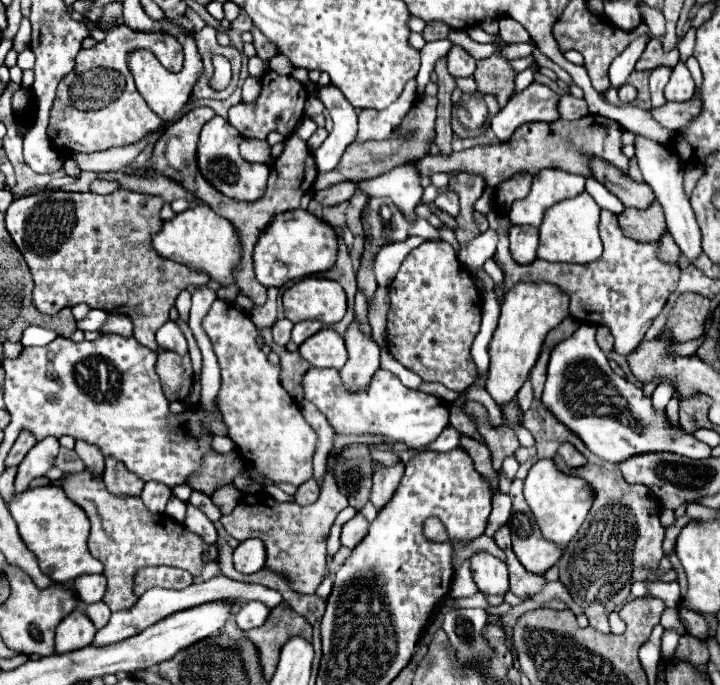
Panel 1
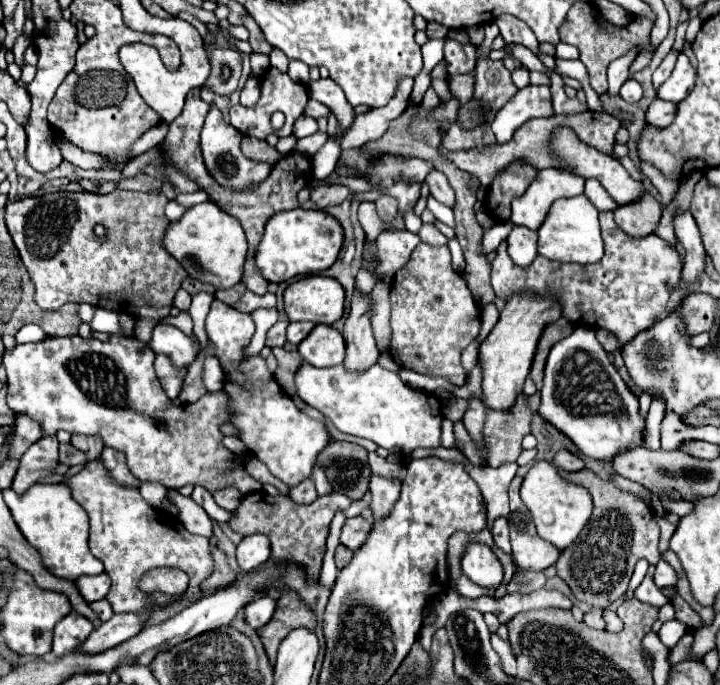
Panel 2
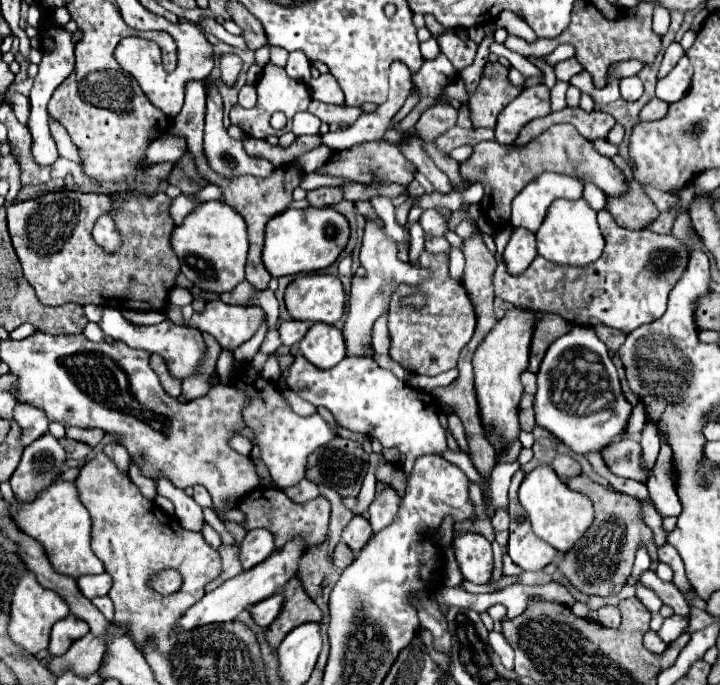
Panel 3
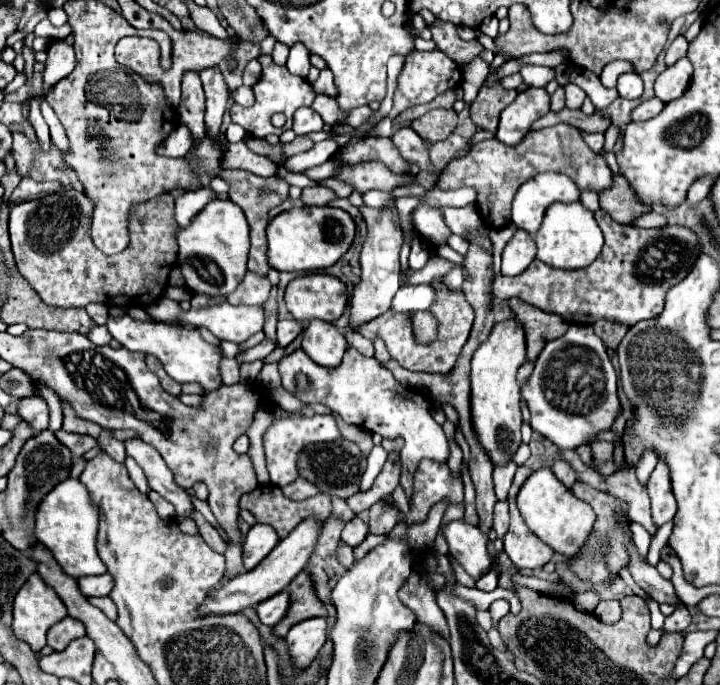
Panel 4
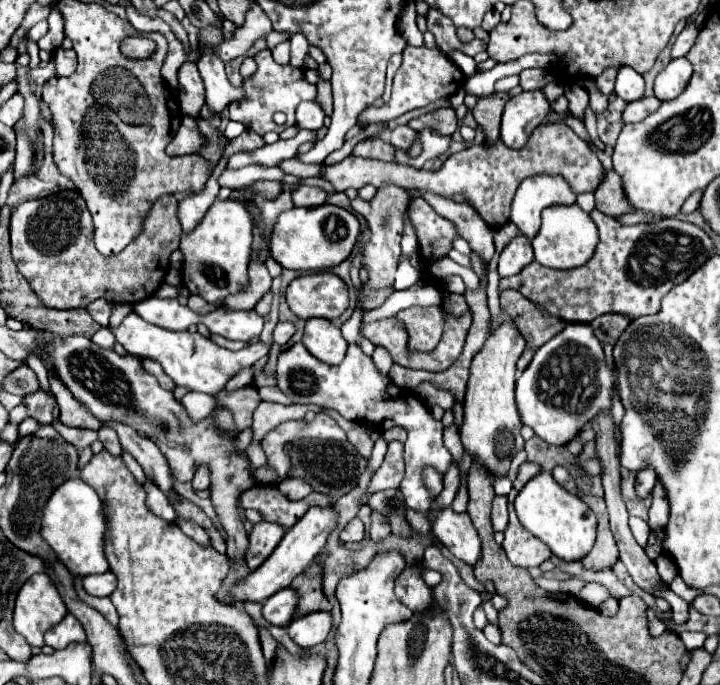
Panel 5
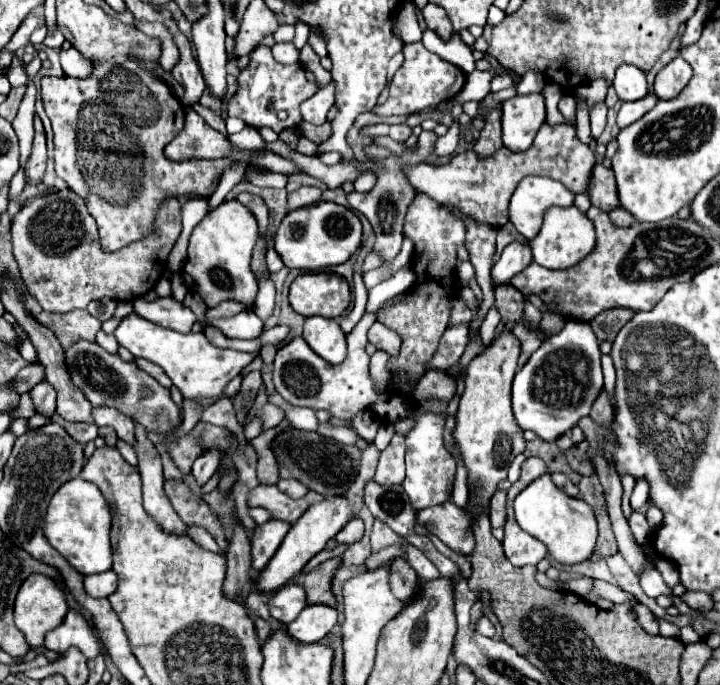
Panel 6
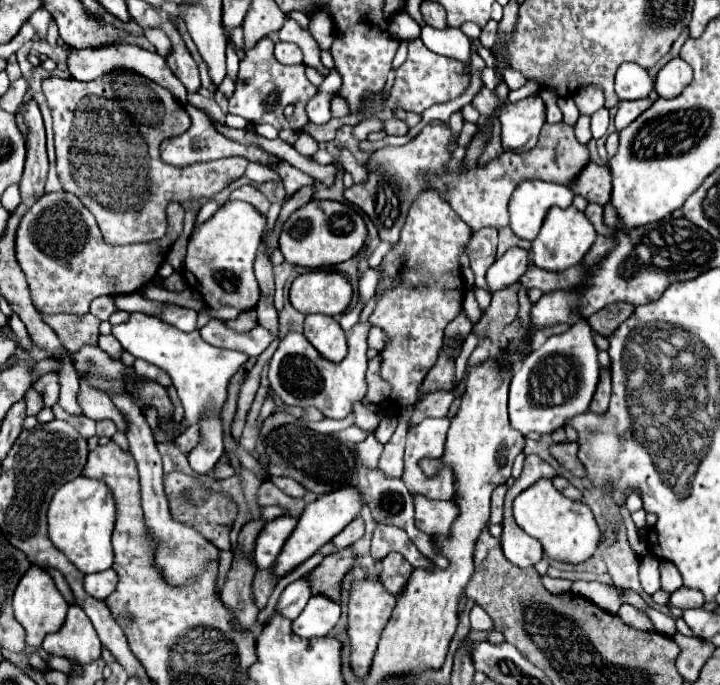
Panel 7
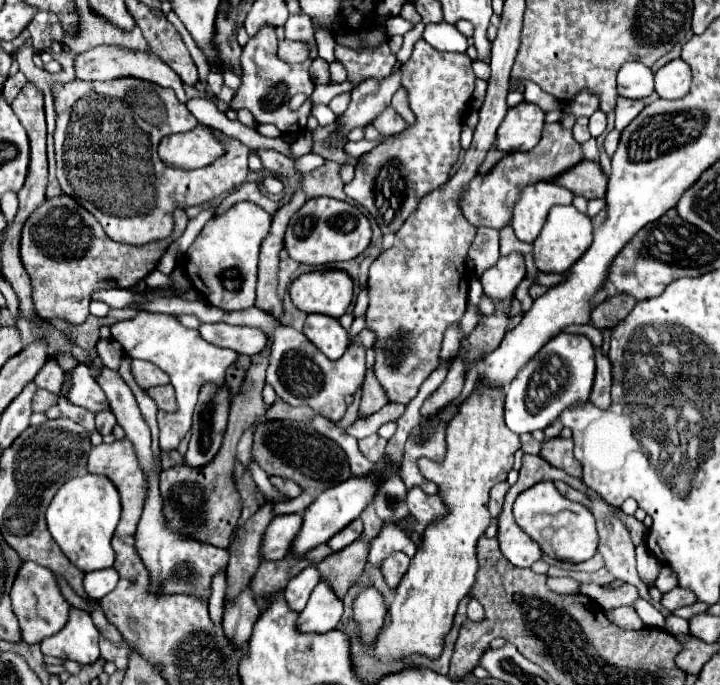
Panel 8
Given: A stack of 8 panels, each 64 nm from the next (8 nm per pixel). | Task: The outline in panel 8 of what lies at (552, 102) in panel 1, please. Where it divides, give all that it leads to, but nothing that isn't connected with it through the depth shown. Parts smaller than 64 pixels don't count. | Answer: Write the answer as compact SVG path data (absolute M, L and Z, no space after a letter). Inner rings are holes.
M520 102L510 108L498 128L496 146L504 152L532 150L540 140L544 116L542 108L532 102Z

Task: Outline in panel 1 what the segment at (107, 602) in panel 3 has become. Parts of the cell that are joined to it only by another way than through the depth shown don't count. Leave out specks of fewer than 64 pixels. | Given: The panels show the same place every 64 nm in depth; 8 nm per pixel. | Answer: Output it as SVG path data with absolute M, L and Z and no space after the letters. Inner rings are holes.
M96 602L96 604L88 604L86 608L84 608L84 612L88 614L88 618L94 622L94 626L100 630L100 628L104 628L104 624L108 624L108 620L110 620L110 608L104 604L104 602Z

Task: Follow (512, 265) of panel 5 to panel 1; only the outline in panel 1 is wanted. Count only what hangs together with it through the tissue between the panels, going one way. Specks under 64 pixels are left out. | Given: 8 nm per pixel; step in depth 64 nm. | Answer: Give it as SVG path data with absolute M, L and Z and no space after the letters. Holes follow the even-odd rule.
M512 226L510 228L510 256L516 264L532 264L538 248L538 228Z

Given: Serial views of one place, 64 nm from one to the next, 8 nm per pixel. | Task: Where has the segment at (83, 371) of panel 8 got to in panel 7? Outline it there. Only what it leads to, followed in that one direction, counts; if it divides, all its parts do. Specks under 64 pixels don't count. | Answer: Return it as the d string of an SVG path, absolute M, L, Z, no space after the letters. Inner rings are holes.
M80 380L78 402L80 402L84 414L88 418L92 418L94 422L98 422L98 420L112 420L120 432L128 430L126 420L122 418L120 410L112 404L112 400L108 400L108 396L104 392L88 386L86 380Z

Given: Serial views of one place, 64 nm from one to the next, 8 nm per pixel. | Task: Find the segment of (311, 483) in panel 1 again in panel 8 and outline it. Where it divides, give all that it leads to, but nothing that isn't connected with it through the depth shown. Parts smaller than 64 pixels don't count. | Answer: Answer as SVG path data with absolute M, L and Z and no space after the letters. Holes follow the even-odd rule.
M270 476L270 482L274 484L274 488L276 488L280 494L284 494L284 496L288 496L288 498L296 498L296 496L302 494L302 488L300 488L296 482L288 480L288 478Z

